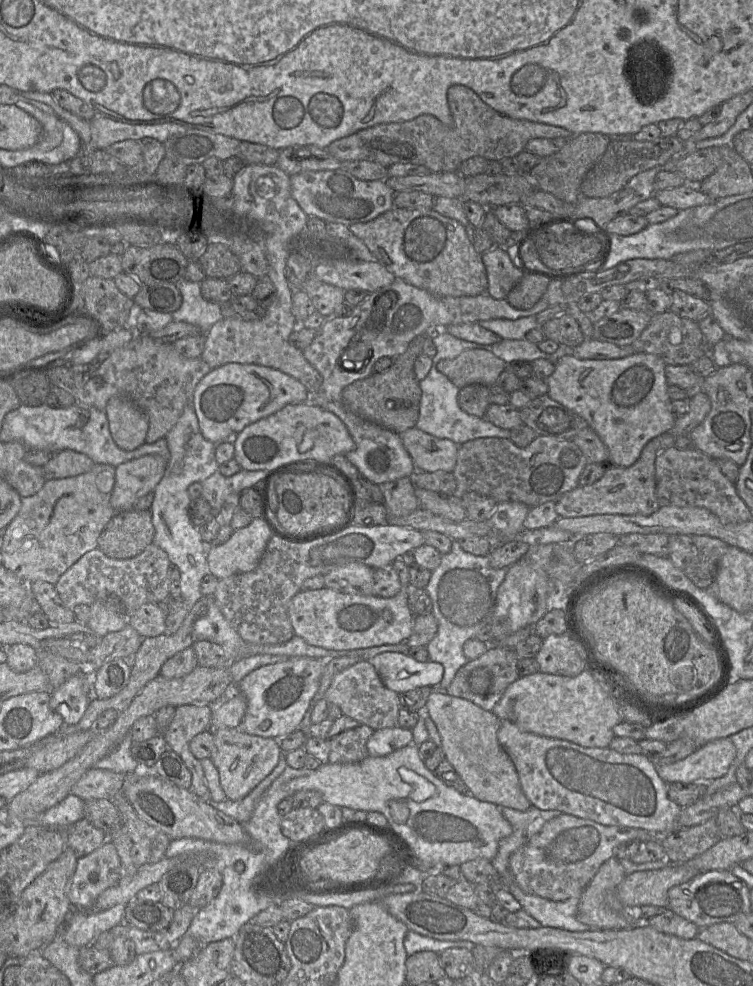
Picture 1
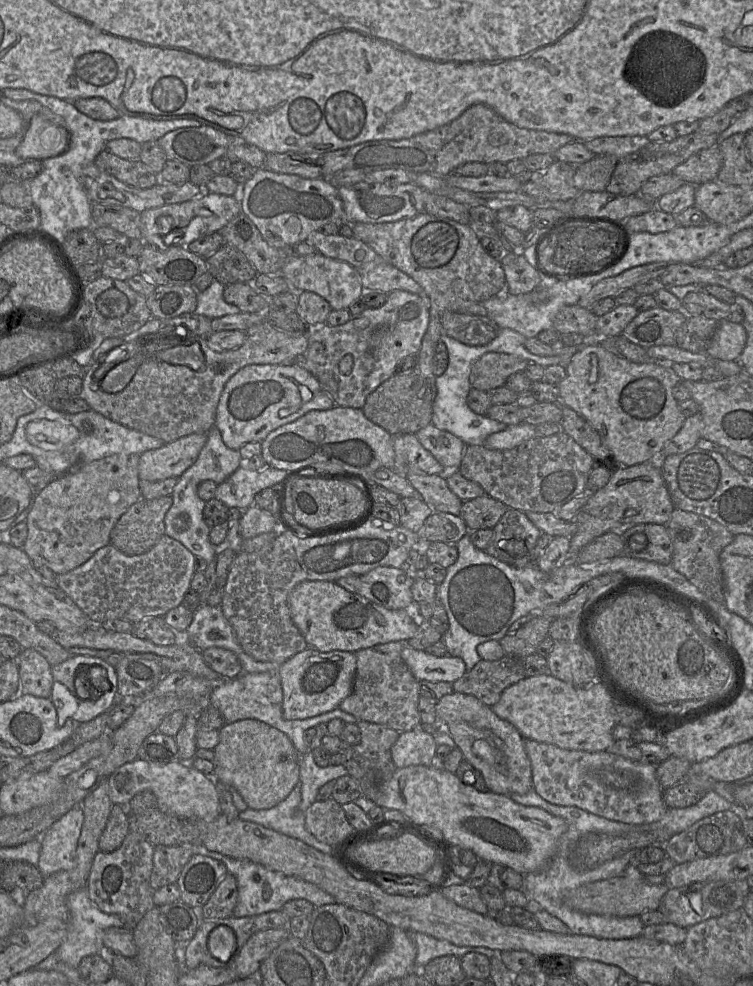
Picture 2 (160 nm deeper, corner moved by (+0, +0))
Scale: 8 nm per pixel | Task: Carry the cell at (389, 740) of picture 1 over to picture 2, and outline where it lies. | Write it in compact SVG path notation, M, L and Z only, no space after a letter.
M421 728L402 732L391 748L392 761L397 768L431 766L437 746L434 736Z

